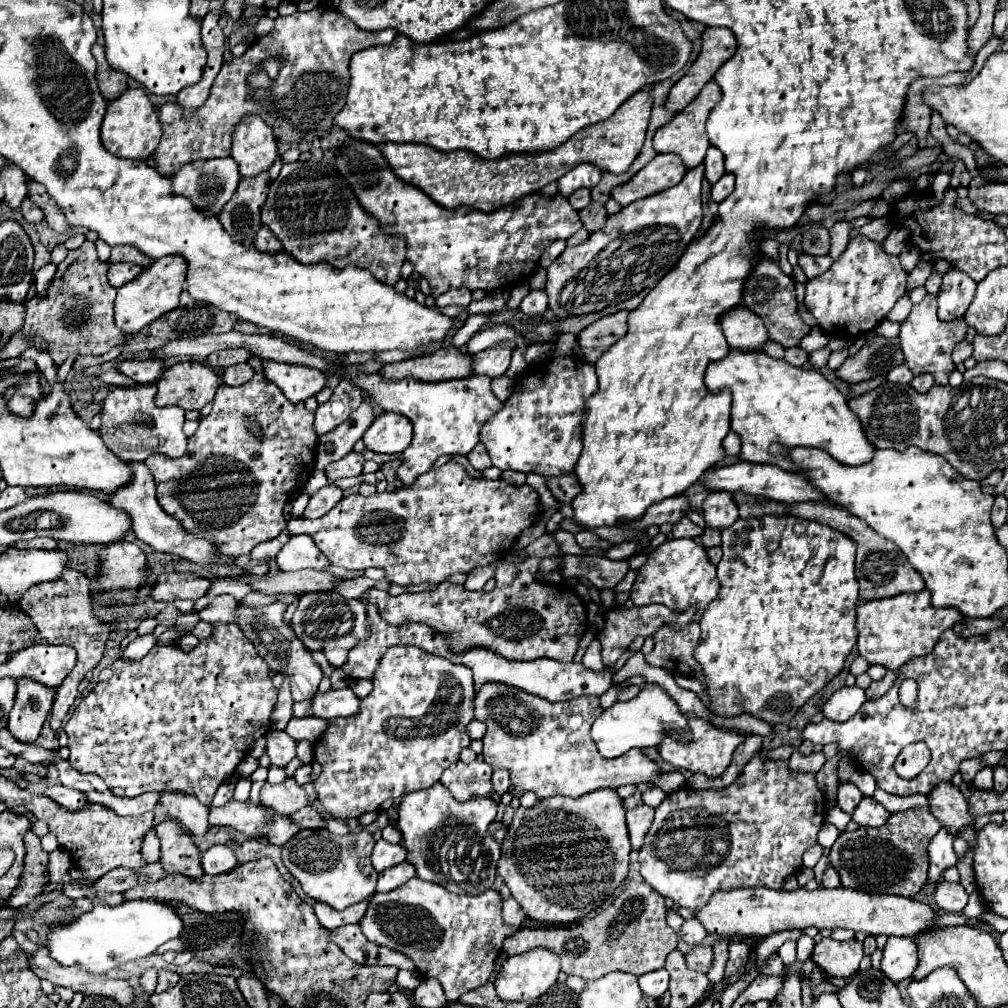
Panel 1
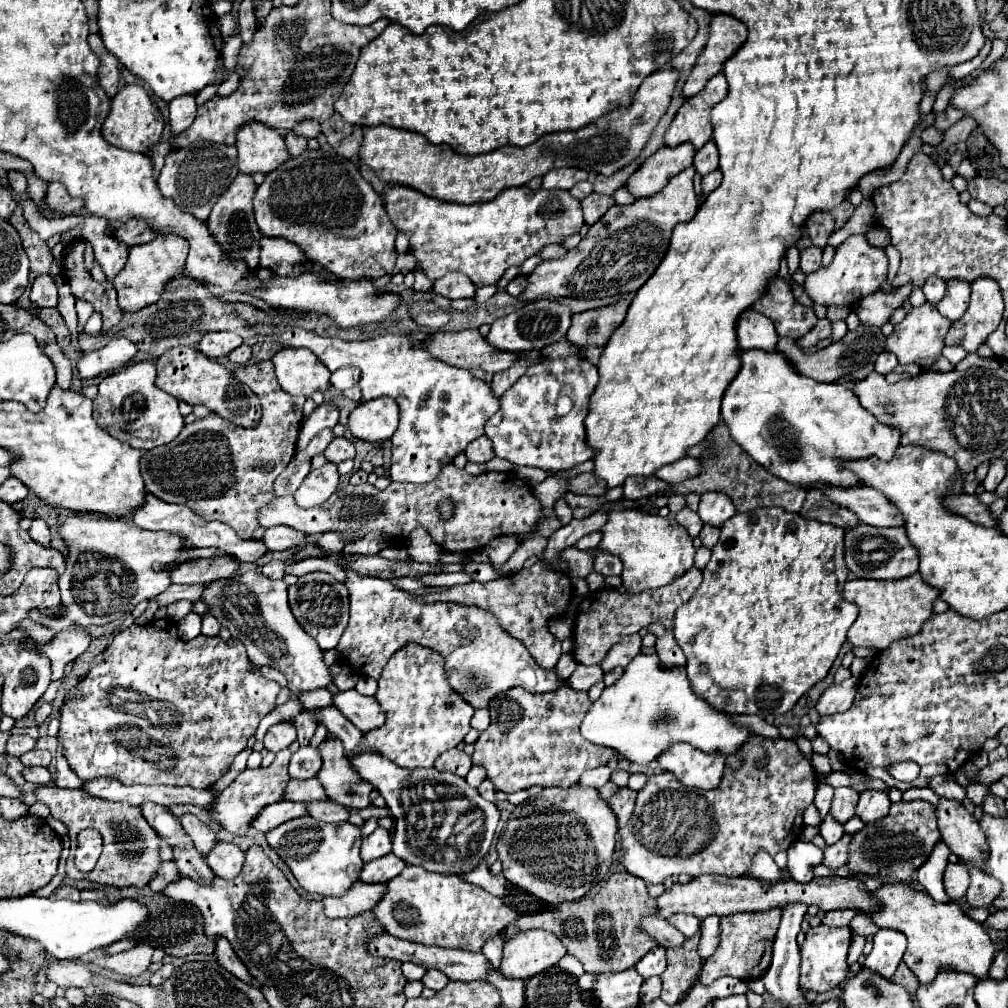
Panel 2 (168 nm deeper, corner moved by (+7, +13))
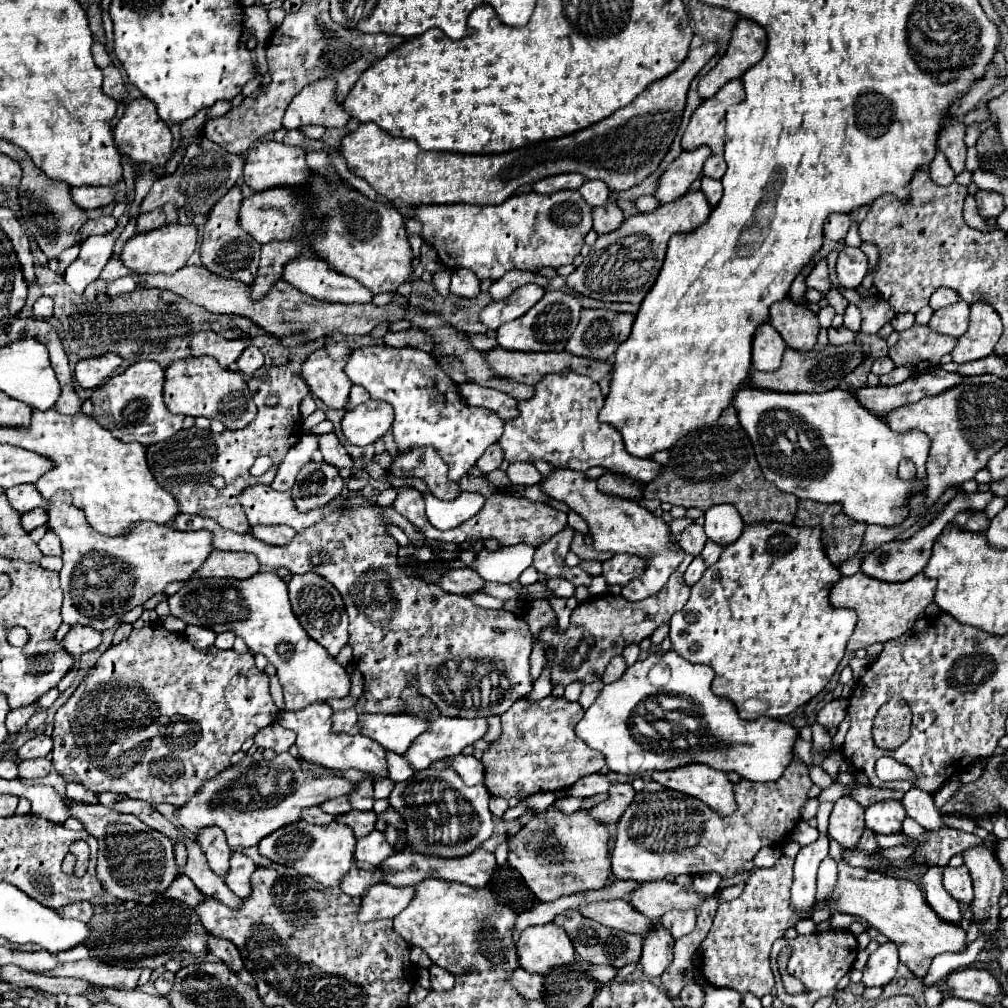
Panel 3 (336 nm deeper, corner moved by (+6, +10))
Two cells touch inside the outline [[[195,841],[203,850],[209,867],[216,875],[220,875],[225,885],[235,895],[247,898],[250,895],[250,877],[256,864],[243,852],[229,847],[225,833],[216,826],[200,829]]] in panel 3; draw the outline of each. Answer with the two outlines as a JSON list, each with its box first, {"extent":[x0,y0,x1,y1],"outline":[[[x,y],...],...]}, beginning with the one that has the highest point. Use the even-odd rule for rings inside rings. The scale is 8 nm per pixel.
[{"extent":[195,826,233,878],"outline":[[[209,826],[200,829],[196,833],[195,841],[203,850],[209,867],[221,878],[229,870],[229,859],[233,848],[229,847],[225,833],[216,826]]]},{"extent":[222,850,256,898],"outline":[[[232,850],[229,859],[229,870],[222,877],[225,885],[235,895],[247,898],[250,895],[250,877],[256,864],[243,852]]]}]

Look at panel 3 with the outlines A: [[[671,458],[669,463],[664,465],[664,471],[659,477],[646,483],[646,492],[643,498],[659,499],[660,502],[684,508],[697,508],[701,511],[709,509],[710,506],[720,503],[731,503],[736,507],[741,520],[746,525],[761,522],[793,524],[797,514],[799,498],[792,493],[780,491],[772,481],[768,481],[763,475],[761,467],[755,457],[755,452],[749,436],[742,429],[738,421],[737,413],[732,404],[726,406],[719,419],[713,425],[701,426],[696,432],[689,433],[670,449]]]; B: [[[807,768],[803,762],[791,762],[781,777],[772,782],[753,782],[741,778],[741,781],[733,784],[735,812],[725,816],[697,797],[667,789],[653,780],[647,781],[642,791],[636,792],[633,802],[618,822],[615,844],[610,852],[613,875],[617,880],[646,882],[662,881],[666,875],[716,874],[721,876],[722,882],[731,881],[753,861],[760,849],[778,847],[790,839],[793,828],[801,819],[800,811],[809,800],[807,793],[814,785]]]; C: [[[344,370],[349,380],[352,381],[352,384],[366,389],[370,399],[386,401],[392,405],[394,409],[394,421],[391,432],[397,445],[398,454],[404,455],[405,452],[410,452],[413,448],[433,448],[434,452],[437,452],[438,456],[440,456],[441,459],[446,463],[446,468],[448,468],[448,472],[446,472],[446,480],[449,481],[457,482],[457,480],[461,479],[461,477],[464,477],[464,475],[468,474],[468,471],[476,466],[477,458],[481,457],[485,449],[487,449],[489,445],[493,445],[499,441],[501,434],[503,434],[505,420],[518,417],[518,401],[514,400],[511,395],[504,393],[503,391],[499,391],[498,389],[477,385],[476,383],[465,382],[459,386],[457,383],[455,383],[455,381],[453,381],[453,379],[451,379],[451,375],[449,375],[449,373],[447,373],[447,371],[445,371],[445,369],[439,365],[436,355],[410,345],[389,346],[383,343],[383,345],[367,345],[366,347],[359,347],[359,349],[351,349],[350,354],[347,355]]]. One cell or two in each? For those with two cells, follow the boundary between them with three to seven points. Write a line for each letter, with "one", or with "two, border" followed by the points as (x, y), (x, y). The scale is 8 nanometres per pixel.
A: one
B: one
C: two, border (459, 386), (460, 394), (469, 404), (491, 408), (504, 420)

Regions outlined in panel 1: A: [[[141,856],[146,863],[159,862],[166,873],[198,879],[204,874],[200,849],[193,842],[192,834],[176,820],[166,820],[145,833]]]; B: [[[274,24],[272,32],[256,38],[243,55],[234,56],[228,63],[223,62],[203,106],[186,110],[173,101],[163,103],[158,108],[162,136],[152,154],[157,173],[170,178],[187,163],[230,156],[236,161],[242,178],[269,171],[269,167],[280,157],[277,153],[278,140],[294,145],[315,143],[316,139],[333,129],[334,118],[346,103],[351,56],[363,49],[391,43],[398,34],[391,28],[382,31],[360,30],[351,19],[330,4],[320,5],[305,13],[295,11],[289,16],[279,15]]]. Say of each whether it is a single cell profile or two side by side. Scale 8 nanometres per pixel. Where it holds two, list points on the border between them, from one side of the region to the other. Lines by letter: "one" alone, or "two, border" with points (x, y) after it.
A: two, border (154, 828), (159, 840), (158, 861)
B: two, border (278, 139), (257, 114), (247, 113), (234, 125), (231, 133), (230, 155)

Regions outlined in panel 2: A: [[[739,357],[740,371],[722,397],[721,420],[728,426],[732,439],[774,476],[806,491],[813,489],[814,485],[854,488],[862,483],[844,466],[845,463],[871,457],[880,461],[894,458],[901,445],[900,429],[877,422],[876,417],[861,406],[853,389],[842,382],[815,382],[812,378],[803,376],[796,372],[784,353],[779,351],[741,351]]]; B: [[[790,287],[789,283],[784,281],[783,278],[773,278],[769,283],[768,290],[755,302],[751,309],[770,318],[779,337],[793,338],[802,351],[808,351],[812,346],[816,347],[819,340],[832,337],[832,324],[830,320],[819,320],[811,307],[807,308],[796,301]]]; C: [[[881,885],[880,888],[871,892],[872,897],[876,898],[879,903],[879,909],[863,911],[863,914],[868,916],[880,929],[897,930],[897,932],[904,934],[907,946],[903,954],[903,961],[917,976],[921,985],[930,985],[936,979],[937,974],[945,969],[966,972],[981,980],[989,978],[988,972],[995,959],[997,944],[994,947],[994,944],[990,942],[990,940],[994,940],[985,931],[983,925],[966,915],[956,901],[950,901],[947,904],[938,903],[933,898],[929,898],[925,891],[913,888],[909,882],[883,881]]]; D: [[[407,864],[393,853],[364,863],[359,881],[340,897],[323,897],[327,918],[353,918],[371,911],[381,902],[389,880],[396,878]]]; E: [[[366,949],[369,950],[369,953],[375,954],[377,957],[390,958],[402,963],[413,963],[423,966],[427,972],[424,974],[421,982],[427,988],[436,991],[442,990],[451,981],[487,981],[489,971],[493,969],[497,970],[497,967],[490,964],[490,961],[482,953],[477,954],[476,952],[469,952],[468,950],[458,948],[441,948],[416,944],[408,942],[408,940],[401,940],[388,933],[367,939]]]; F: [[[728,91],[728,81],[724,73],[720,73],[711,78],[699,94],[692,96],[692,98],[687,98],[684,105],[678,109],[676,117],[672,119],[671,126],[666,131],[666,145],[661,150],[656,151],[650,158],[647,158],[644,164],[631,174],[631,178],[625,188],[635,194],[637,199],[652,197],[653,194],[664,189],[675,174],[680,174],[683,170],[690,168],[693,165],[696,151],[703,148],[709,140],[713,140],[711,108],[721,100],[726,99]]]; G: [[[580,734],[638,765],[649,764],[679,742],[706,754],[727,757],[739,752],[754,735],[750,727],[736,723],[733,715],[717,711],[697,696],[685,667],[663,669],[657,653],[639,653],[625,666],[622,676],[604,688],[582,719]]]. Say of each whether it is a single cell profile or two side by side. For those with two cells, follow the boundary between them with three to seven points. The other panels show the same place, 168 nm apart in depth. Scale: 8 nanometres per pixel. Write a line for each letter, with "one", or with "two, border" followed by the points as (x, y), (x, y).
A: one
B: two, border (818, 319), (808, 330), (796, 341)
C: one
D: two, border (358, 881), (374, 884), (386, 883)
E: two, border (426, 970), (431, 968), (439, 969), (451, 980)
F: two, border (665, 146), (675, 146), (684, 142), (690, 142), (696, 150)
G: one

